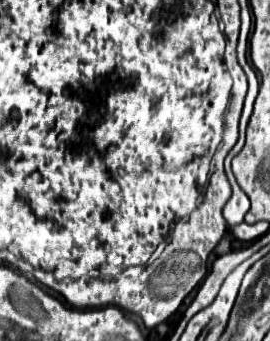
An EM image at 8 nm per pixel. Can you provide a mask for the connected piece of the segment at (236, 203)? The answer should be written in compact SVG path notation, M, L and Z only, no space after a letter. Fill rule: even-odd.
M229 175L229 181L231 181L231 187L233 187L233 195L231 195L231 199L227 201L227 205L223 209L223 217L227 219L229 227L235 227L237 223L243 223L243 217L249 211L249 197L237 185L237 181L233 181L231 175Z

